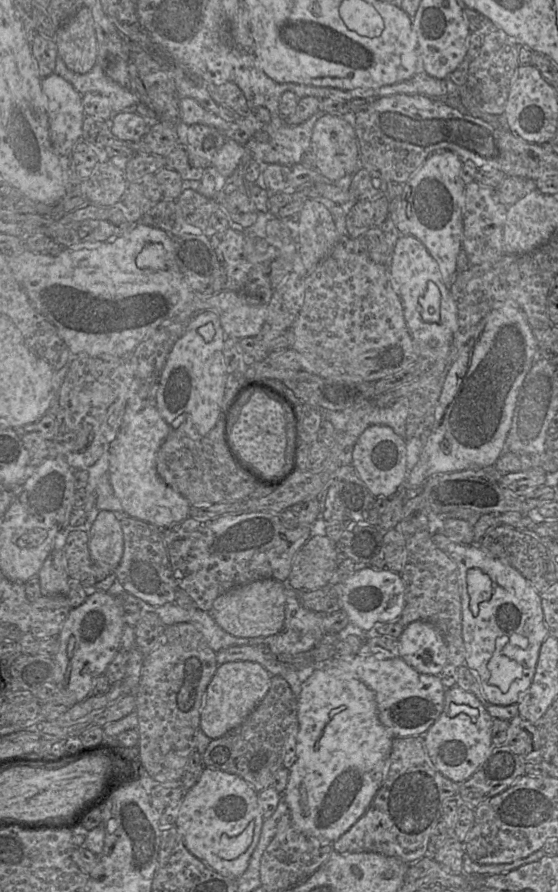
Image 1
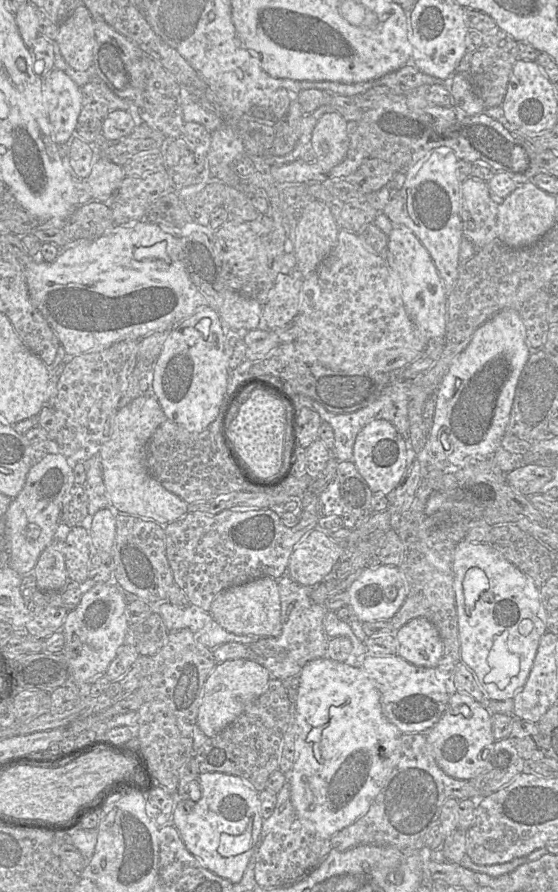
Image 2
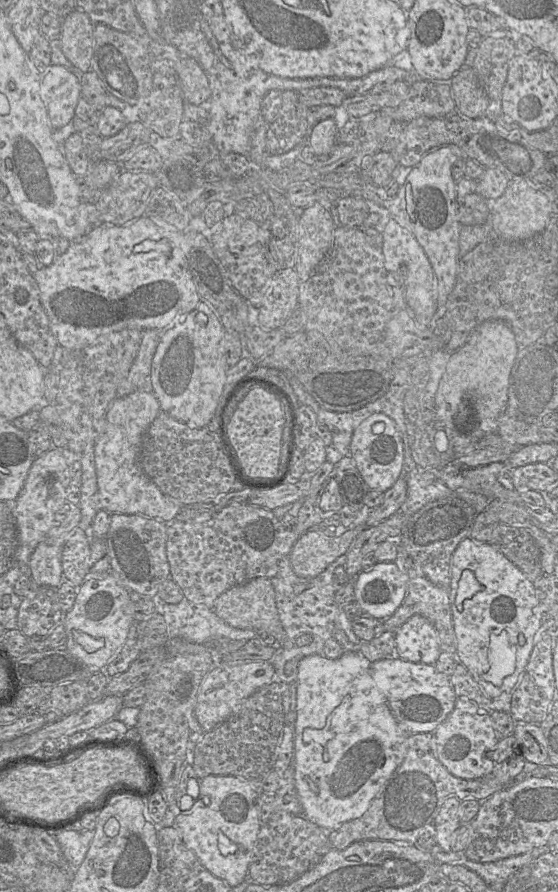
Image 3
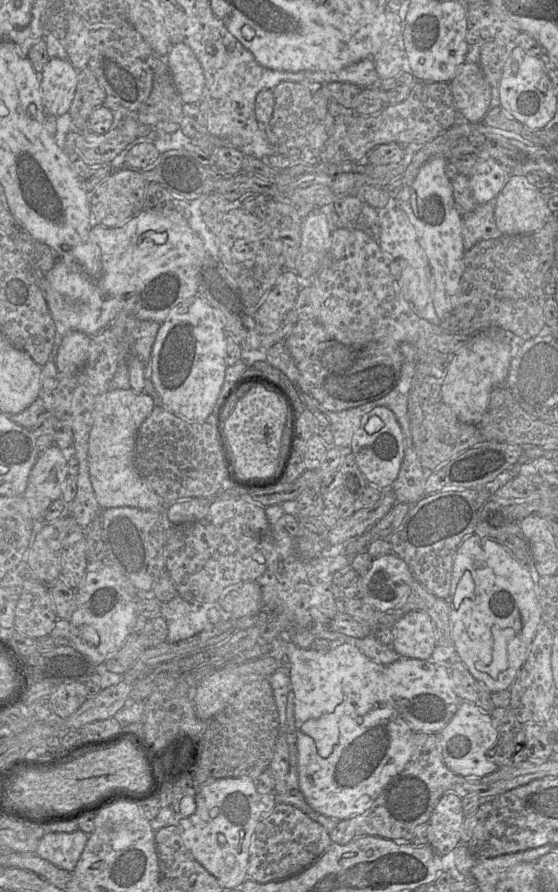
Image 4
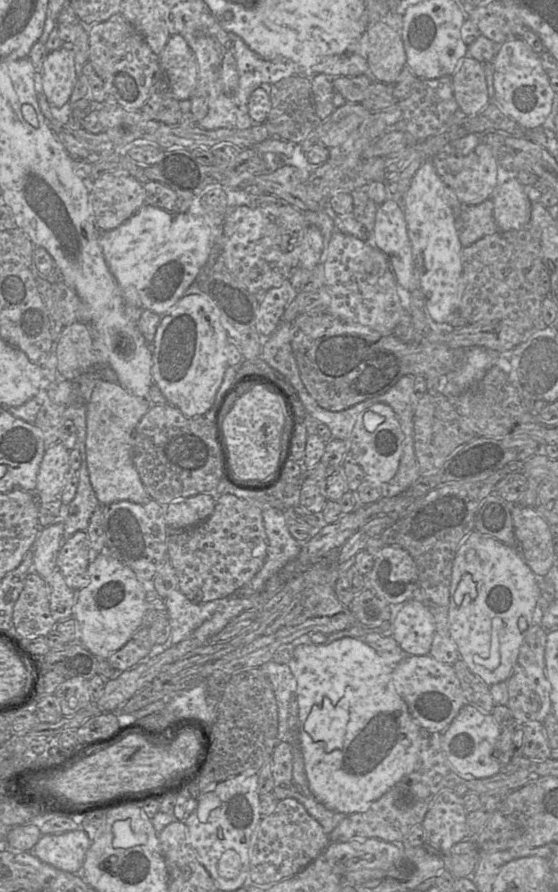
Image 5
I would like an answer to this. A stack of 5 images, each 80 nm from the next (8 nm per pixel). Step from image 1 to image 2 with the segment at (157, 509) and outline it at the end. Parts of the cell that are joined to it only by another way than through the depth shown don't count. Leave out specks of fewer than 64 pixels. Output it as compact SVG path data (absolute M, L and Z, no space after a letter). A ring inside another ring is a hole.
M139 396L119 408L108 440L99 451L104 484L109 504L120 514L129 514L153 520L166 526L188 512L188 503L165 489L148 471L146 448L155 430L167 420L159 402L154 396Z

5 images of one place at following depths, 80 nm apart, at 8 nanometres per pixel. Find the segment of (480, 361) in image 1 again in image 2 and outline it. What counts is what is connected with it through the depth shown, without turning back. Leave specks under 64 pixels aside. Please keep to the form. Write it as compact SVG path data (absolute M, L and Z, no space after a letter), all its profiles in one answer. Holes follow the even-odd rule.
M506 308L480 325L468 345L452 361L435 392L432 421L432 429L438 434L447 434L450 440L451 447L447 451L448 467L464 467L467 463L491 457L500 448L501 439L507 432L518 379L531 351L519 313Z

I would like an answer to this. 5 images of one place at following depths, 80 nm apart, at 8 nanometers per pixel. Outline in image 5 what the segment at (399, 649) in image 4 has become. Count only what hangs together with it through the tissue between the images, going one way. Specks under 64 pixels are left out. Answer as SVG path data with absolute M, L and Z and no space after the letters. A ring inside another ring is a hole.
M410 599L400 606L392 622L392 636L408 655L428 655L436 633L426 604Z

